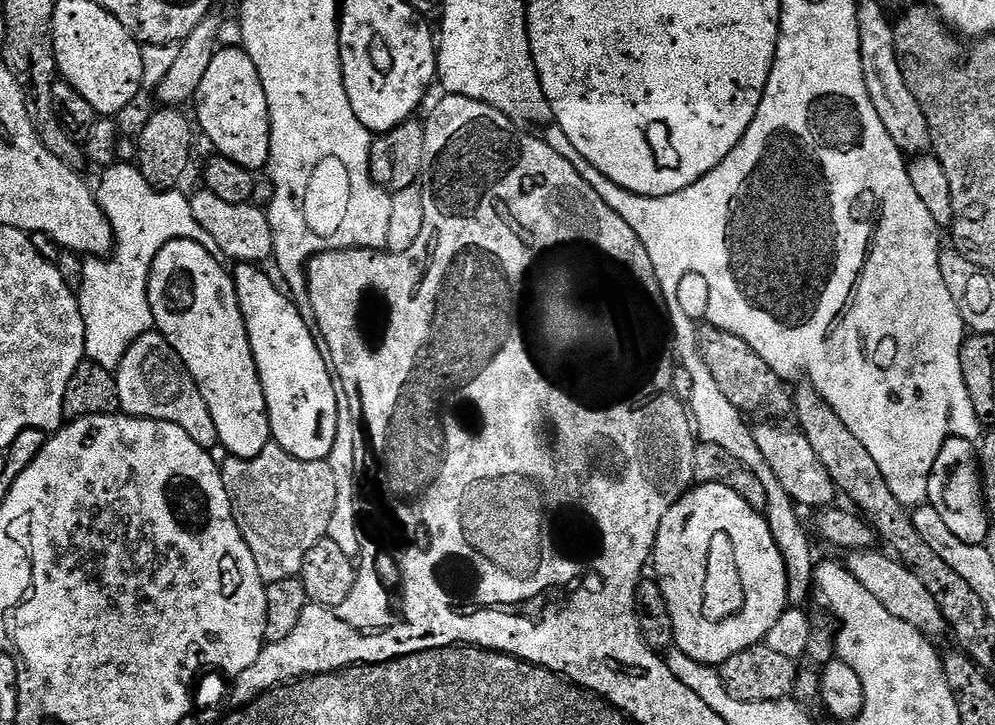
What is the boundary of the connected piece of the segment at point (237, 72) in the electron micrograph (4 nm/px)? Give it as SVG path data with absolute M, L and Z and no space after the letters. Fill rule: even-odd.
M221 47L216 51L214 62L210 62L202 78L195 104L195 119L198 121L199 131L200 128L204 131L205 138L216 147L215 151L219 155L249 170L267 169L272 123L268 113L266 90L262 90L258 70L254 62L250 62L243 47Z

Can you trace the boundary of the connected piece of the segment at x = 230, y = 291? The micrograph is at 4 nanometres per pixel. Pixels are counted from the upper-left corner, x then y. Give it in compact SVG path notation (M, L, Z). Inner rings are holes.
M170 241L168 245L163 246L162 250L159 250L149 270L149 304L153 312L155 331L164 336L166 342L170 342L170 346L174 346L186 370L190 370L198 390L202 390L202 398L206 398L210 418L214 418L214 426L218 426L218 438L222 448L226 450L225 453L243 460L253 460L255 456L262 454L262 450L272 440L272 431L246 322L238 306L236 284L232 281L229 269L224 268L226 268L225 265L216 261L214 255L198 242Z

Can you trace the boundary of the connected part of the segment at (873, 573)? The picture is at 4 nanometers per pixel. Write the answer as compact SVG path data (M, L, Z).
M849 551L847 575L858 581L877 604L886 606L886 610L890 610L894 618L902 618L907 624L918 629L923 636L937 638L936 636L945 635L944 615L938 602L930 598L930 590L926 590L922 581L905 564L900 563L899 559L893 558L887 551L876 551Z

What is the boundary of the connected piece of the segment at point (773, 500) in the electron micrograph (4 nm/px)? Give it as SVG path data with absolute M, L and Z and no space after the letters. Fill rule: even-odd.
M672 290L670 298L664 298L664 306L672 335L673 353L679 365L689 371L693 383L692 398L689 400L688 410L697 439L701 443L713 443L729 451L765 487L767 506L764 509L764 517L787 566L789 577L791 577L788 581L788 591L792 594L808 591L811 593L814 588L816 562L812 560L810 540L798 516L797 511L799 509L796 502L783 489L782 482L779 482L774 475L774 470L771 470L770 466L767 465L766 458L763 457L762 450L758 447L758 442L754 440L751 425L747 425L745 422L747 420L745 415L726 398L726 394L719 389L714 374L707 369L706 362L700 352L697 323L683 313L682 306L679 305L677 290ZM796 576L800 576L800 580L796 579Z

